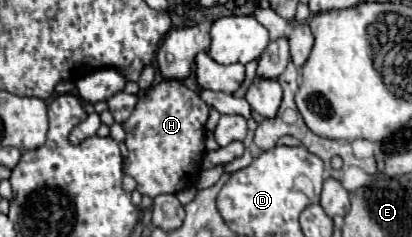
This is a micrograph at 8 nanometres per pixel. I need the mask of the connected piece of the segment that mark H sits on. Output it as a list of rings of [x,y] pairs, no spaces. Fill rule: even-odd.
[[[162,79],[140,95],[136,109],[124,121],[126,147],[128,155],[124,161],[124,173],[134,177],[138,191],[148,197],[162,193],[178,193],[186,187],[192,187],[198,173],[202,157],[206,155],[204,147],[204,125],[208,119],[208,107],[198,97],[196,91],[190,91],[178,81]]]

